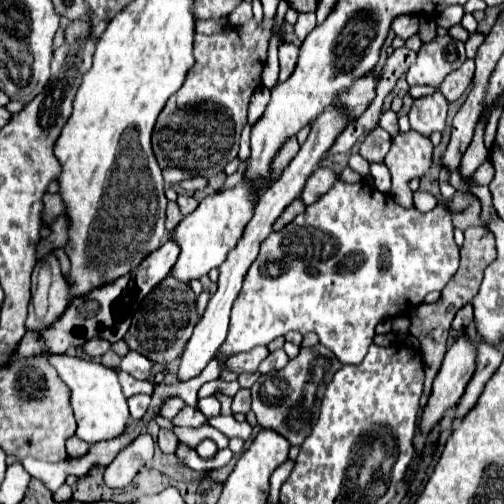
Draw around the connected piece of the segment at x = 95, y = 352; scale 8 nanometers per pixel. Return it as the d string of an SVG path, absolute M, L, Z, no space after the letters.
M94 338L94 340L90 340L90 342L86 342L84 344L84 352L88 354L88 356L102 356L106 350L110 348L110 342L106 342L106 340L102 340L102 338Z

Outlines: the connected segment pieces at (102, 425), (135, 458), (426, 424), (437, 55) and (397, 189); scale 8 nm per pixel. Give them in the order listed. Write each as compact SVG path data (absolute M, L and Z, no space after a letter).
M52 354L48 362L56 368L60 380L70 388L70 406L74 410L78 430L76 436L86 440L88 444L96 444L100 440L110 440L118 436L128 426L128 406L126 396L118 384L116 372L104 364L98 364L90 358L78 358L68 354Z
M144 430L126 448L122 448L118 456L106 466L104 482L110 488L126 488L138 474L140 466L152 460L152 454L154 454L154 438Z
M460 336L448 348L440 372L434 378L430 398L418 422L418 428L422 428L422 432L428 434L440 422L444 412L460 400L472 374L474 374L474 344L470 344L466 336Z
M436 36L434 40L422 44L416 62L410 66L406 80L410 86L414 84L430 84L440 88L446 74L460 68L460 64L466 60L464 42L446 36Z
M414 130L398 132L392 138L392 148L384 158L384 164L391 174L390 196L402 207L413 207L413 191L408 188L408 182L430 170L432 150L434 146L430 138Z

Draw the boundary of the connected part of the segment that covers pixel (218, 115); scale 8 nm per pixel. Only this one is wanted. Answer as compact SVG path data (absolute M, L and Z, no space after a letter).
M252 18L235 26L230 34L196 34L196 64L188 72L184 86L166 102L152 132L154 156L168 184L174 186L194 176L210 178L238 156L238 140L246 124L250 96L262 86L260 74L266 62L272 26L274 20L257 24Z

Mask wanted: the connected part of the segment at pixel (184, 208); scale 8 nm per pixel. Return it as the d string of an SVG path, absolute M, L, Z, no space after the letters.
M180 194L178 196L178 206L180 206L180 212L186 216L186 214L190 214L190 212L194 212L194 208L198 206L198 202L190 196L190 194Z

